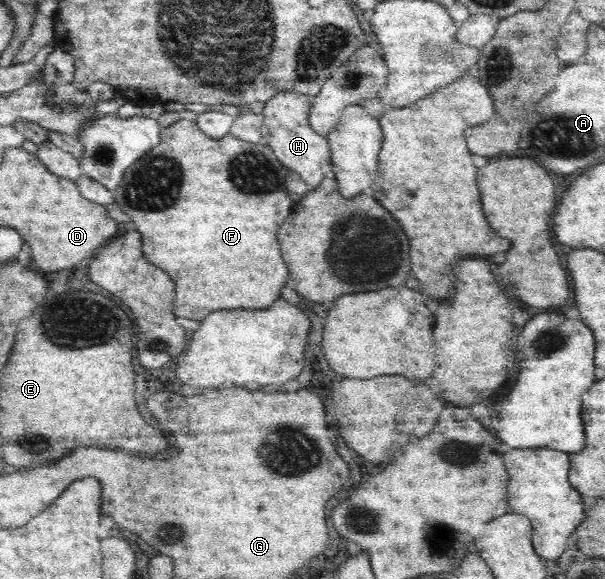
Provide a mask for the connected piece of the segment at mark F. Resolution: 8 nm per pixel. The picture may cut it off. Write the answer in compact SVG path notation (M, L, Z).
M191 119L176 121L170 127L162 129L158 145L152 147L148 153L144 153L138 161L135 161L123 175L123 180L114 191L115 202L127 213L132 223L136 223L136 229L141 233L144 256L160 269L164 269L176 283L176 301L174 301L174 313L176 317L188 319L204 319L204 313L208 315L210 311L218 309L264 309L270 307L278 297L282 287L286 285L288 279L288 269L282 259L282 251L278 245L278 229L290 217L292 207L296 201L292 201L286 193L286 173L288 168L276 157L273 149L265 142L248 143L238 139L235 135L228 134L224 137L213 138L205 134L199 125Z

